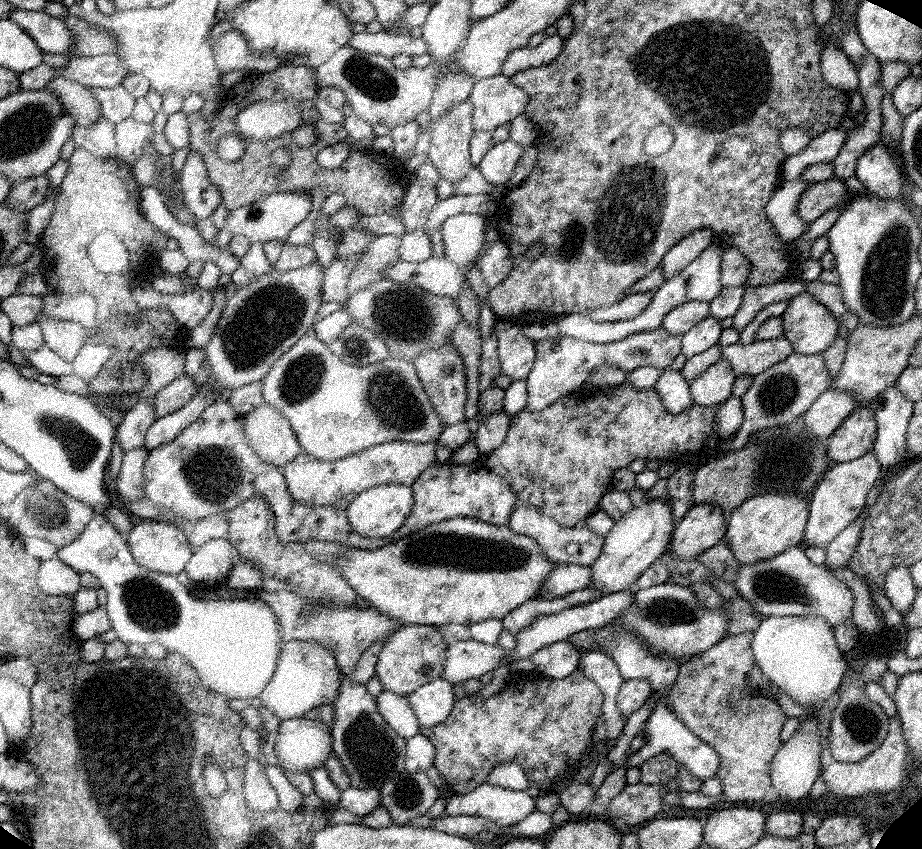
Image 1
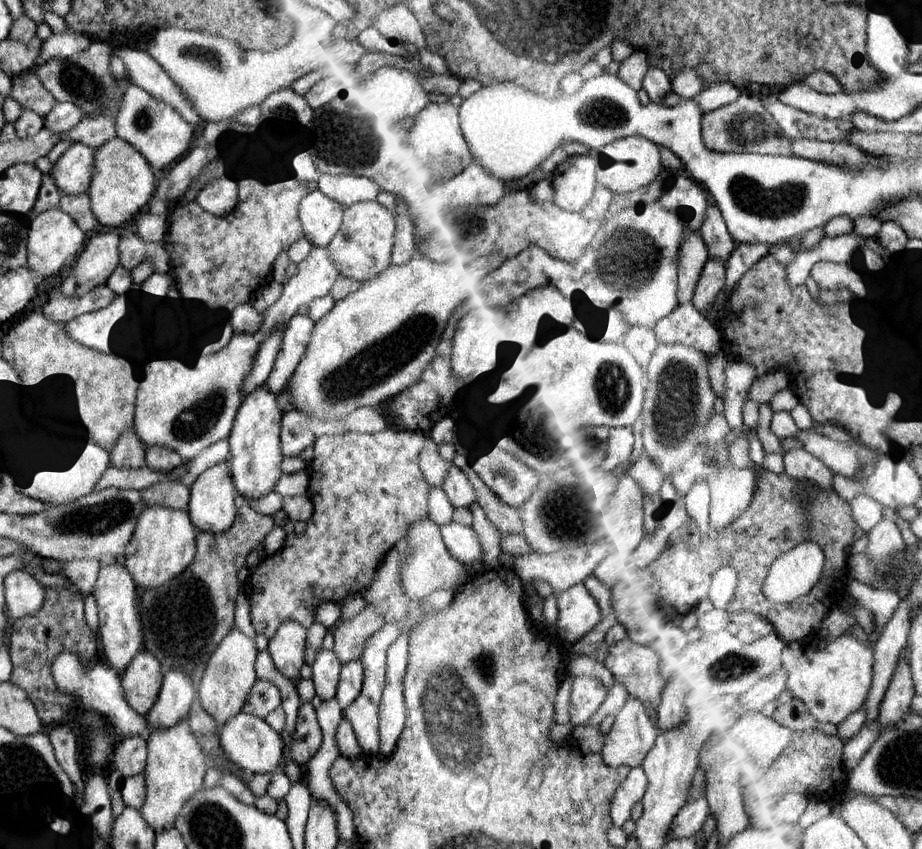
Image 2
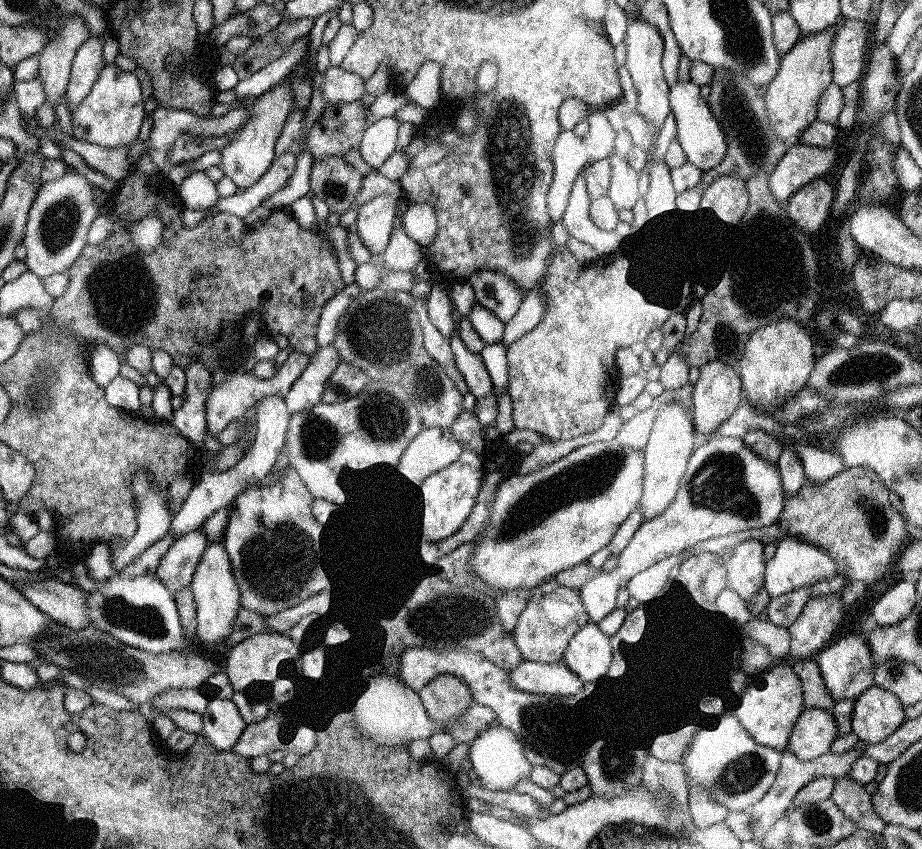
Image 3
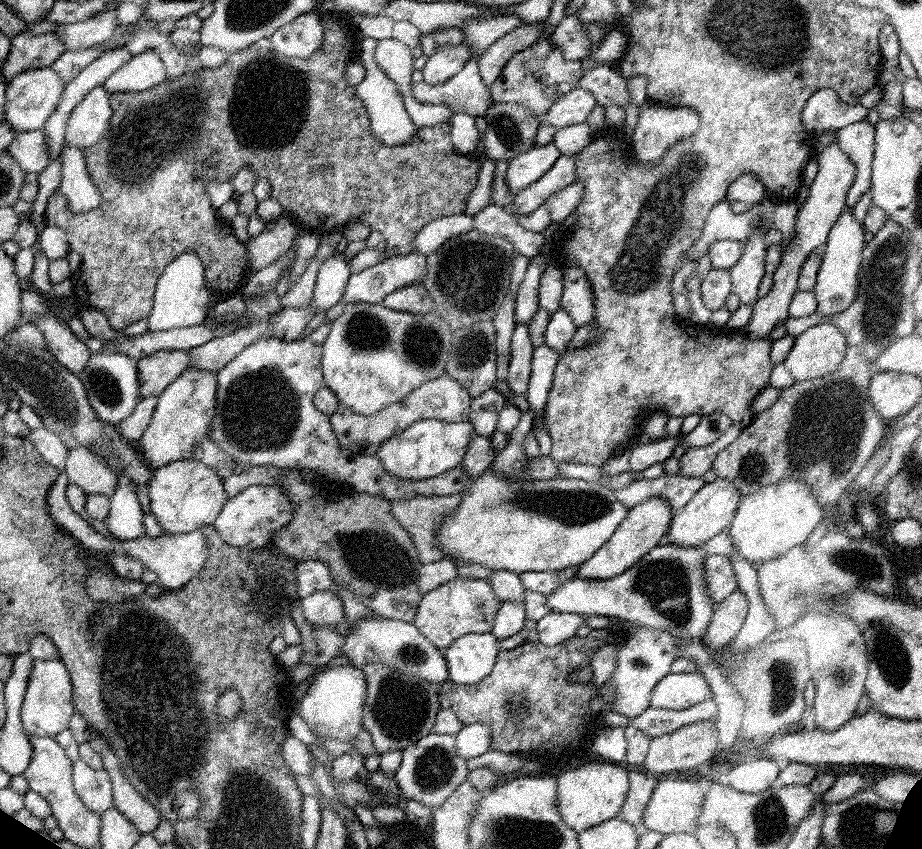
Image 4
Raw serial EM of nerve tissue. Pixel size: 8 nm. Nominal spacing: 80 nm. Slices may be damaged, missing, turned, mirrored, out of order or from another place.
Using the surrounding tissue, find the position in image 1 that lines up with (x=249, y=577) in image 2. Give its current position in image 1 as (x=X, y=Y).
(x=707, y=457)

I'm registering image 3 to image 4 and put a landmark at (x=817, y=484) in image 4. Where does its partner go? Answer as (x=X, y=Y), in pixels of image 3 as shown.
(x=792, y=323)

